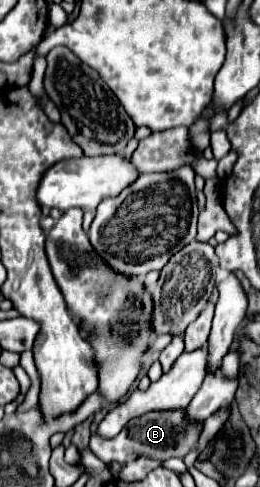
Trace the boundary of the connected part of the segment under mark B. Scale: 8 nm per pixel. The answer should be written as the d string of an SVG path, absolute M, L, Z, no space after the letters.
M181 408L181 410L151 410L143 416L129 420L129 424L121 430L121 434L109 442L101 442L101 438L97 438L93 434L89 448L105 464L111 464L111 462L127 464L127 462L137 460L139 456L147 456L147 458L165 462L169 458L185 458L197 446L201 432L203 432L203 422L195 422L195 420L191 422L187 418L185 408Z

